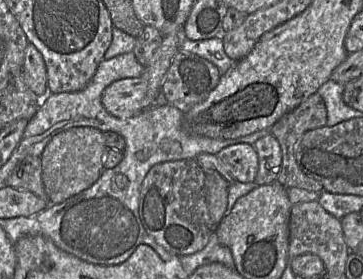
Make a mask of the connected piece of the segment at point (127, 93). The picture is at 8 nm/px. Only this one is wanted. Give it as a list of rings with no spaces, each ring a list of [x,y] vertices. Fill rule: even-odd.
[[[140,77],[124,78],[111,83],[102,94],[102,104],[111,115],[119,118],[133,117],[150,107],[146,97],[147,83]]]

